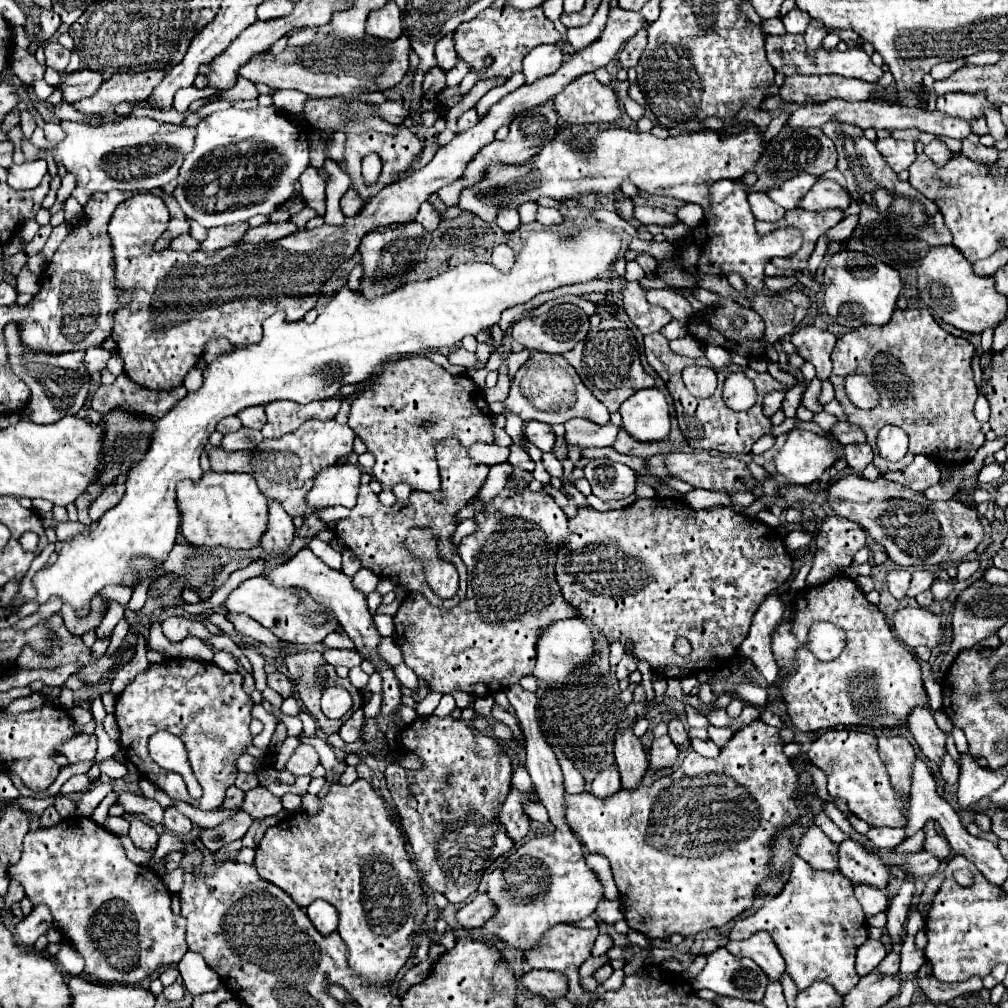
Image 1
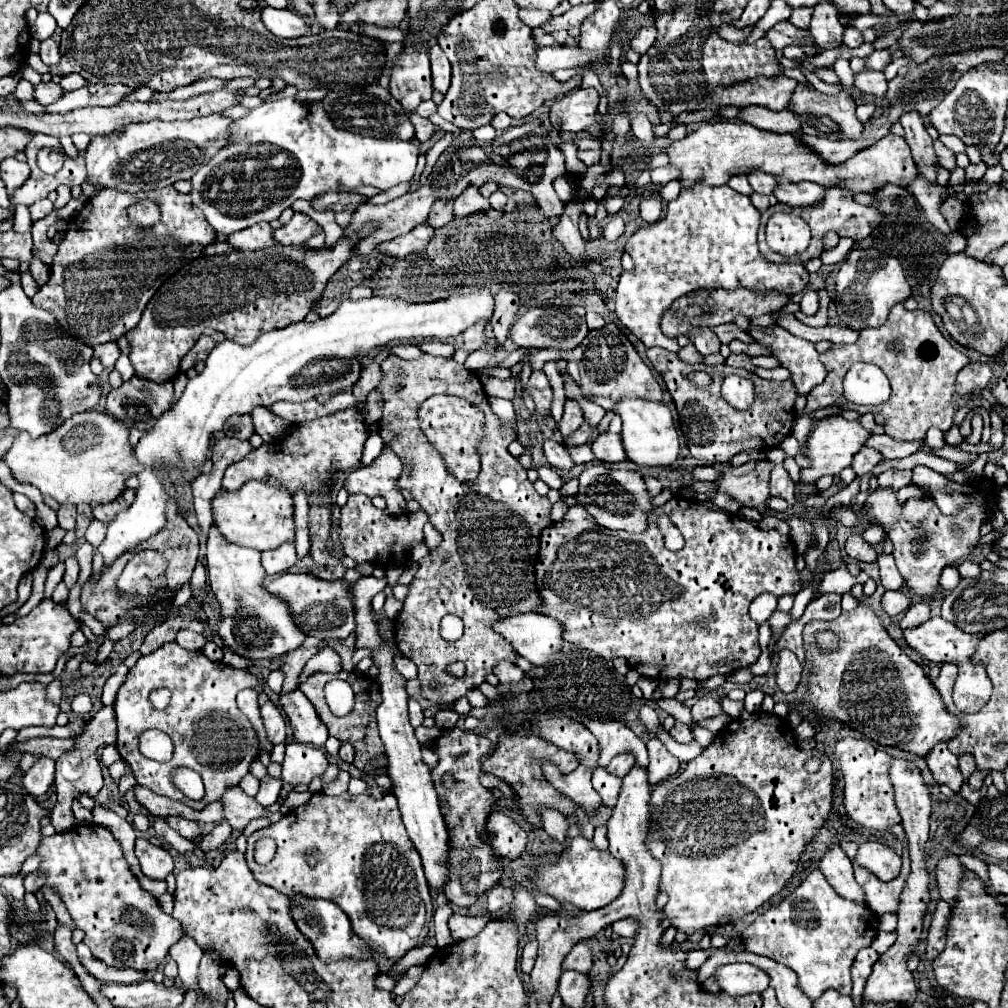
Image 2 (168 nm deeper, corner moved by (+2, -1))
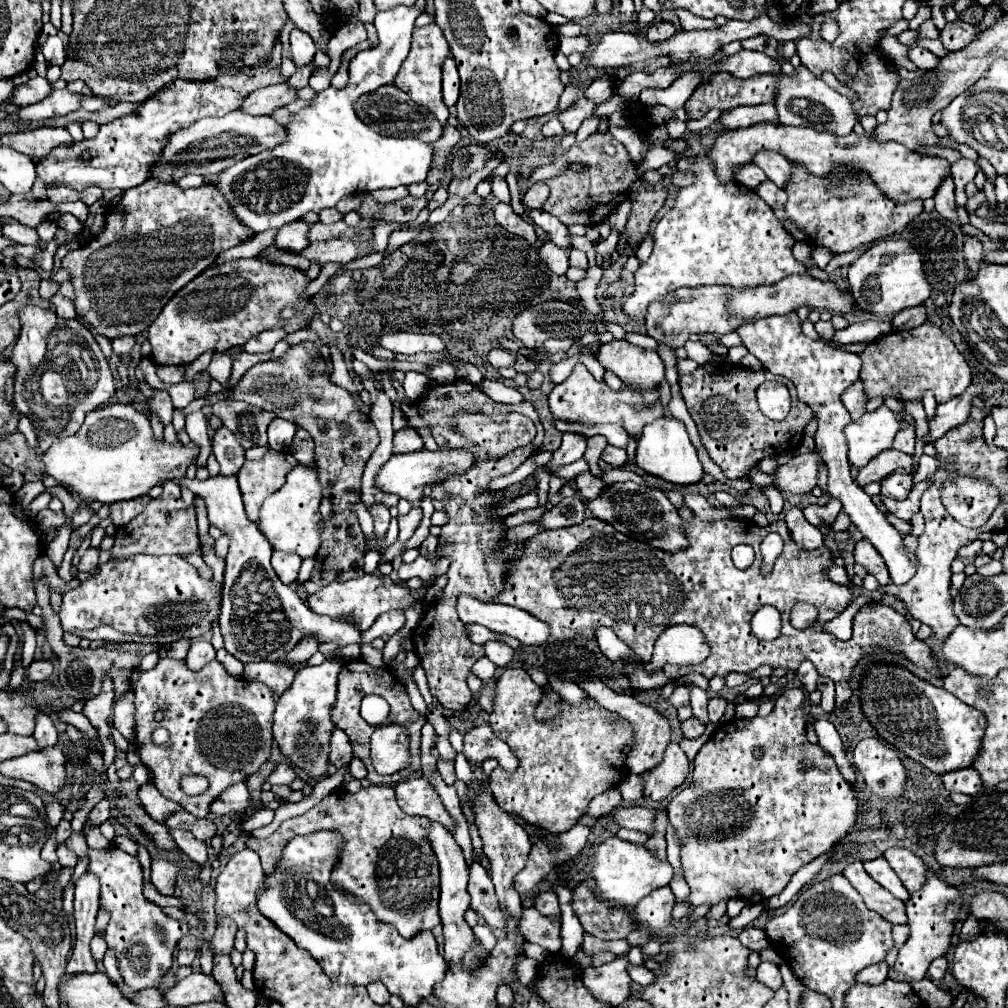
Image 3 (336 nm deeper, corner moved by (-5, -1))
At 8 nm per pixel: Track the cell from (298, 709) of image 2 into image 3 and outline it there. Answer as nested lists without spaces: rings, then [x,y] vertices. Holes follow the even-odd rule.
[[[332,729],[330,733],[330,753],[328,753],[328,759],[334,767],[342,767],[346,763],[350,763],[352,759],[352,747],[350,747],[350,741],[348,737],[340,731],[340,729]]]

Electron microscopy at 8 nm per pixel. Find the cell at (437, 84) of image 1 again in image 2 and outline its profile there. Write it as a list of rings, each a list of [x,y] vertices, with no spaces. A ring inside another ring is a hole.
[[[411,113],[411,123],[415,125],[415,131],[417,131],[417,137],[419,137],[419,143],[425,143],[431,139],[431,135],[437,131],[437,127],[429,121],[429,119],[423,119],[419,117],[417,113]]]

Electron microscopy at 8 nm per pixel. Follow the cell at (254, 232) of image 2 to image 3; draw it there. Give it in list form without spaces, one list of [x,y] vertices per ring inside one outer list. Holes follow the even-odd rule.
[[[292,221],[292,223],[288,223],[288,225],[282,225],[282,227],[276,231],[274,247],[284,249],[284,251],[300,253],[300,251],[304,251],[304,249],[308,247],[306,233],[308,233],[308,225],[306,225],[304,221]]]

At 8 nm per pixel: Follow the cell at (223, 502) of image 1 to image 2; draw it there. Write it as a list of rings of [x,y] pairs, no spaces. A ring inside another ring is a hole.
[[[247,481],[237,493],[223,491],[223,495],[213,499],[213,517],[225,539],[241,547],[253,547],[257,551],[277,549],[285,541],[295,541],[293,511],[293,493],[261,481]]]

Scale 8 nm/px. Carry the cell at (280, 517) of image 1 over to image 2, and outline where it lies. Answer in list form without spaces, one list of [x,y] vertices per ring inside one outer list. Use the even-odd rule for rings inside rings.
[[[285,543],[275,551],[263,553],[263,567],[265,567],[267,575],[281,575],[289,567],[293,567],[295,563],[297,563],[297,557],[295,557],[295,545],[293,543]]]

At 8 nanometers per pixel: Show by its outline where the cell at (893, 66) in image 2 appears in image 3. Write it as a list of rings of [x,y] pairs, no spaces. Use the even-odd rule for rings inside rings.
[[[949,22],[946,27],[940,31],[939,39],[944,47],[949,51],[956,51],[964,48],[968,43],[972,42],[981,31],[977,31],[970,24],[963,24],[963,28],[959,23]]]

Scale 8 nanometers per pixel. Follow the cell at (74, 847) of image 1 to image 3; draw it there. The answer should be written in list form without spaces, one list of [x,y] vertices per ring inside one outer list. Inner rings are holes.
[[[118,847],[88,849],[86,871],[96,875],[100,881],[100,909],[110,913],[104,941],[116,955],[122,979],[134,991],[158,987],[162,975],[172,967],[176,941],[188,933],[188,925],[168,917],[156,903],[142,895],[142,867],[134,855],[128,855],[122,849],[118,851]]]

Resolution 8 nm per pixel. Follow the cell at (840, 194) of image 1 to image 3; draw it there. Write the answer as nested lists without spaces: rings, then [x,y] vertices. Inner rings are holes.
[[[760,153],[754,157],[754,163],[760,169],[764,169],[768,179],[772,183],[776,183],[778,187],[784,189],[788,185],[792,169],[790,169],[790,161],[786,161],[780,153]]]

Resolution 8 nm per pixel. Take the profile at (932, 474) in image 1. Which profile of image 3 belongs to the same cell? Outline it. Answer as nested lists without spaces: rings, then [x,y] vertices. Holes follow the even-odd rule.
[[[898,469],[894,473],[890,473],[888,477],[882,479],[882,495],[884,497],[890,497],[890,499],[906,499],[910,489],[912,489],[912,473],[904,471],[904,469]]]

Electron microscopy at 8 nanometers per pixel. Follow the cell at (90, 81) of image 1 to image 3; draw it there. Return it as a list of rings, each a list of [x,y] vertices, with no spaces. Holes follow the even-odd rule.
[[[34,77],[28,83],[18,85],[14,89],[14,95],[10,97],[10,101],[24,107],[24,105],[32,105],[32,103],[38,103],[38,101],[46,99],[50,93],[52,93],[50,81],[46,77]]]

